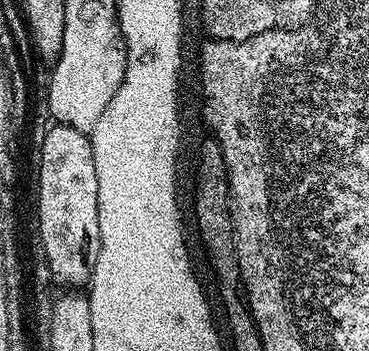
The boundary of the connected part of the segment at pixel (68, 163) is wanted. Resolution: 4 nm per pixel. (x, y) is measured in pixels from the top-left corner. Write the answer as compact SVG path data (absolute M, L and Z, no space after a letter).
M53 124L47 130L44 167L42 167L42 223L45 259L51 280L65 287L80 287L91 278L98 261L98 173L94 169L91 138L64 124Z

